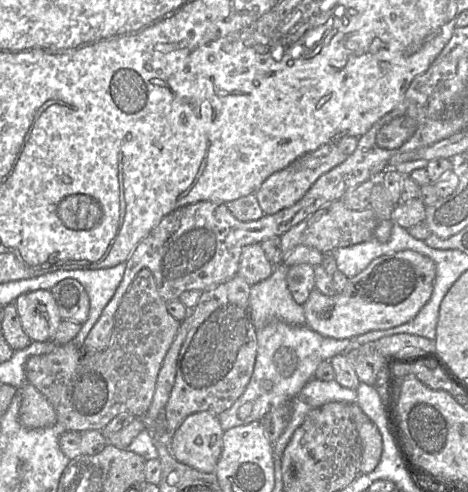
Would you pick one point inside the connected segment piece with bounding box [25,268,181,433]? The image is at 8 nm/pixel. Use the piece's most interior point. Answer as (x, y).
(87, 391)

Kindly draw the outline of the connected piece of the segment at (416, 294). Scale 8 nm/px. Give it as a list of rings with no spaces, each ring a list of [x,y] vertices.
[[[412,250],[384,254],[350,278],[341,293],[325,296],[314,288],[302,305],[306,325],[334,339],[355,339],[370,331],[400,326],[411,321],[430,300],[435,277],[436,264],[428,256]]]

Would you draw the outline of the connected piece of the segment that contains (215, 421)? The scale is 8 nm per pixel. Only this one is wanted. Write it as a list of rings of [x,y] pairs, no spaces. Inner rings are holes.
[[[203,411],[189,415],[170,437],[176,460],[205,473],[215,473],[223,446],[218,415]]]

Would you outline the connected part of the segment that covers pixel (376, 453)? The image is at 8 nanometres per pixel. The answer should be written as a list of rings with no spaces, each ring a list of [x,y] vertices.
[[[352,403],[350,417],[354,422],[361,441],[360,474],[372,472],[380,462],[382,455],[382,437],[377,426],[361,410],[357,403]]]

